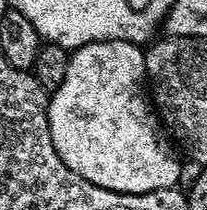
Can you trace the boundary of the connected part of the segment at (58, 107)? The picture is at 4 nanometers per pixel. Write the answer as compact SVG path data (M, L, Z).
M88 41L79 45L70 53L68 71L64 71L64 79L49 94L48 100L52 143L62 162L76 171L76 175L88 179L88 183L121 193L173 189L179 184L183 162L174 161L171 138L164 132L148 92L146 54L139 46L124 41Z

